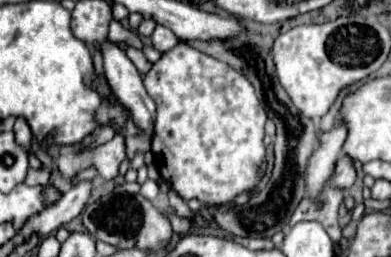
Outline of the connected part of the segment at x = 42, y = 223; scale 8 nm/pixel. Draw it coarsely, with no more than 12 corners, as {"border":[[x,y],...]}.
{"border":[[78,181],[56,205],[30,217],[16,233],[50,235],[82,213],[92,181]]}

